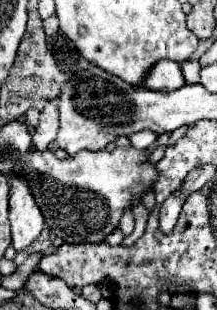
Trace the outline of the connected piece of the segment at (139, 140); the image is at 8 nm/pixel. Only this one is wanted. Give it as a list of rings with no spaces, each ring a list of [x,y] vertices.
[[[145,129],[145,131],[139,131],[137,135],[131,135],[129,139],[131,139],[131,145],[135,147],[135,149],[139,149],[139,151],[143,151],[143,149],[147,149],[149,145],[153,145],[155,141],[157,141],[157,133],[155,131],[149,131],[149,129]]]

